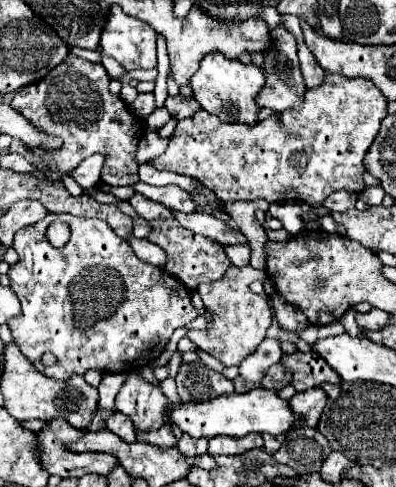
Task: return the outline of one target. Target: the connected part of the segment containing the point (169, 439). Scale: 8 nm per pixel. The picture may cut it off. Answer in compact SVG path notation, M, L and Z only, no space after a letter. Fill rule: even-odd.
M163 424L159 430L151 430L147 434L137 434L137 440L149 442L153 446L177 446L177 438L171 432L171 424Z

